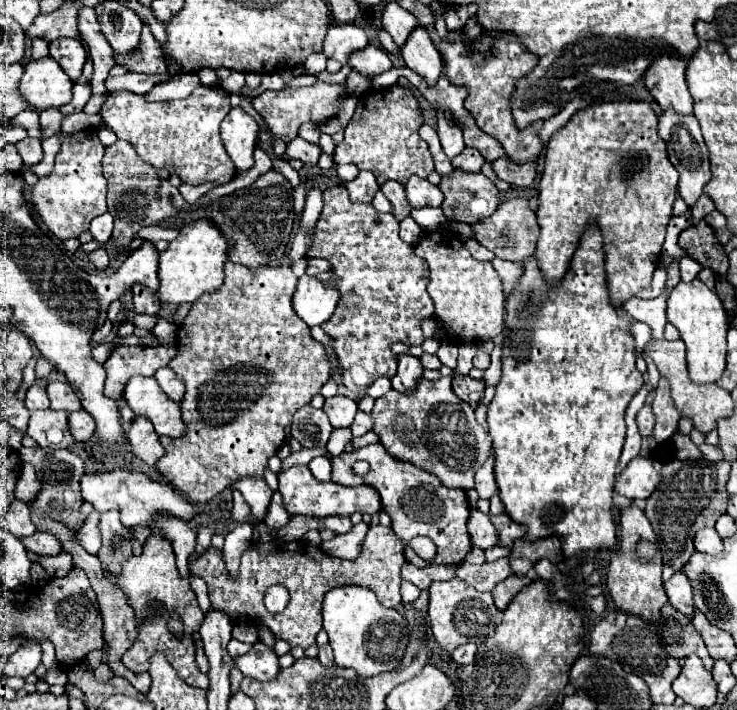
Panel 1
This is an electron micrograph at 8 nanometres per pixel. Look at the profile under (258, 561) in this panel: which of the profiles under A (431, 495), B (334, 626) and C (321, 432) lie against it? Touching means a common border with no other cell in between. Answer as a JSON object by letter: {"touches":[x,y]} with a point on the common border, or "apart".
{"A":{"touches":[400,540]},"B":{"touches":[348,585]},"C":"apart"}

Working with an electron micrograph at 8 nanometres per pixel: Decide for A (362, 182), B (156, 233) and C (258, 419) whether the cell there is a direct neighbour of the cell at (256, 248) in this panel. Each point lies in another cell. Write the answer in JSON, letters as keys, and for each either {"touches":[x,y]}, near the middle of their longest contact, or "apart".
{"A":"apart","B":"apart","C":{"touches":[252,267]}}

